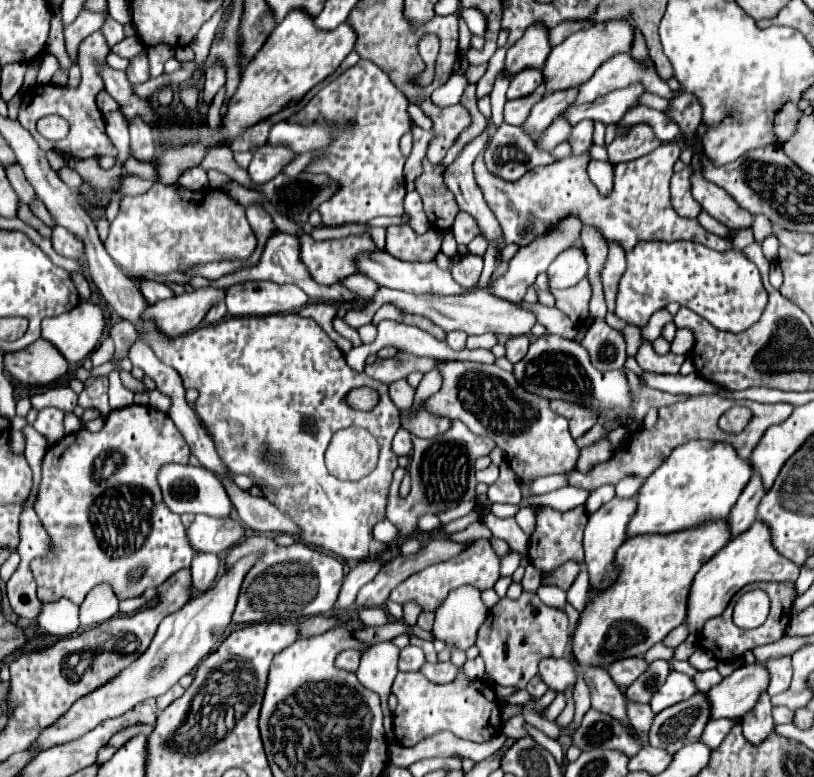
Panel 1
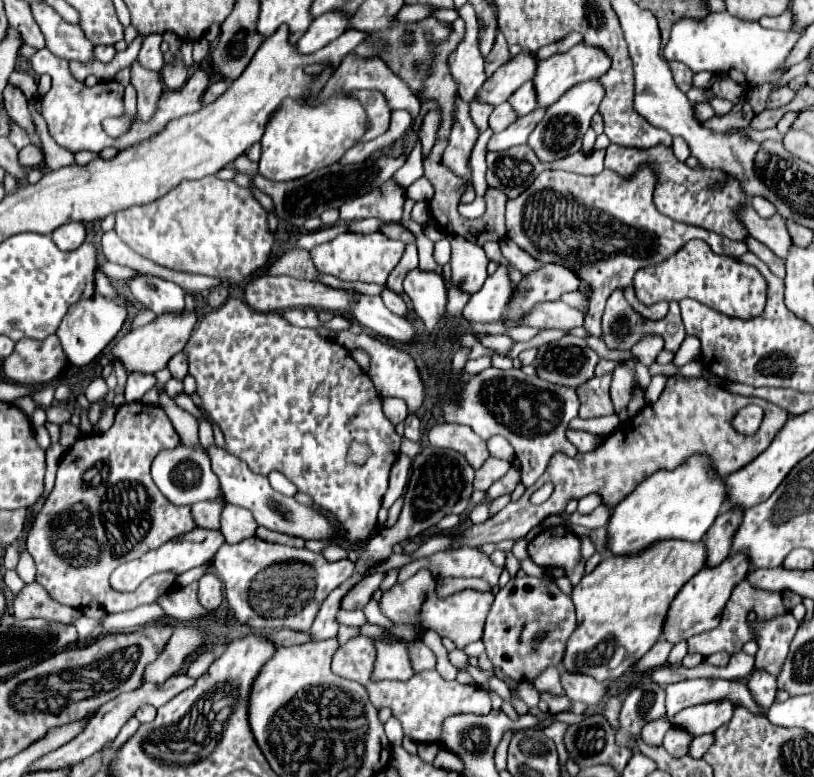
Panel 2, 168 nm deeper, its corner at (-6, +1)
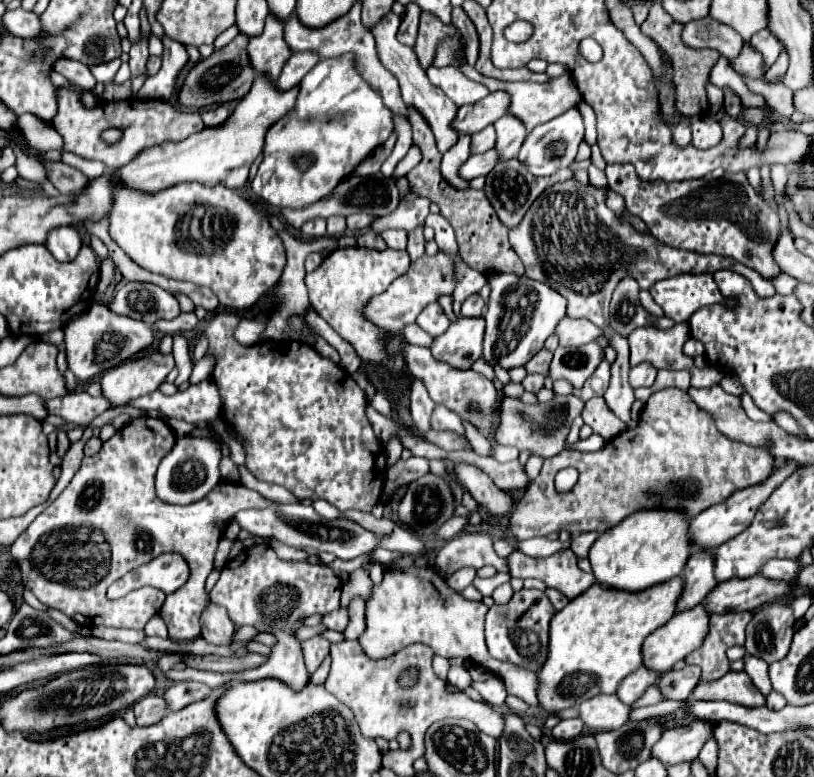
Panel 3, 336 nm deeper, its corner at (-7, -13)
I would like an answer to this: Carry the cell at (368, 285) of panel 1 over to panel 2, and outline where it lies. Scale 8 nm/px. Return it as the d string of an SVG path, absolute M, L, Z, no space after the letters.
M384 290L380 296L382 296L384 304L388 306L388 310L392 310L398 316L408 316L408 308L406 308L404 300L398 294L394 294L392 290Z

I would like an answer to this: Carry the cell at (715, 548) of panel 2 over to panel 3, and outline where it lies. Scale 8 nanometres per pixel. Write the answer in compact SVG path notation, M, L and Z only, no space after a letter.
M695 550L687 560L683 578L685 588L677 602L677 610L689 610L691 606L701 604L705 596L717 586L713 554L707 554L707 550Z

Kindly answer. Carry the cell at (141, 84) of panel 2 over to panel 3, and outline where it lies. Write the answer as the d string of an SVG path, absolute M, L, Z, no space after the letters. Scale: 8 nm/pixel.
M141 36L141 40L131 46L131 52L129 52L129 66L131 66L131 80L137 78L137 76L143 76L147 74L145 70L145 64L147 64L147 58L149 58L149 52L147 52L147 40Z

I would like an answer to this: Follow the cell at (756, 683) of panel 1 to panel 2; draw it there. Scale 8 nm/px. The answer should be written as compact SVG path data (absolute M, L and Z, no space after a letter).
M718 700L718 704L698 704L698 706L690 706L682 712L678 712L676 716L668 718L672 728L680 728L690 736L702 736L702 734L710 734L716 728L720 728L722 724L726 724L726 720L730 720L734 708L730 708L730 702L726 700Z

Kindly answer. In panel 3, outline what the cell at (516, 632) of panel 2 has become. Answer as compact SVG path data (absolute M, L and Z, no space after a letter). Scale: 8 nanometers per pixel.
M519 590L513 598L499 606L493 604L487 612L485 620L485 638L489 654L501 662L511 662L515 666L523 666L525 670L539 672L549 654L549 622L555 614L549 598L541 590Z

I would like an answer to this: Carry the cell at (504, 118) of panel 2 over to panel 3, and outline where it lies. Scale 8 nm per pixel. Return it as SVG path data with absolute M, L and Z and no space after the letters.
M487 126L481 132L473 134L473 142L471 142L471 152L473 154L481 154L487 152L495 146L495 126Z

